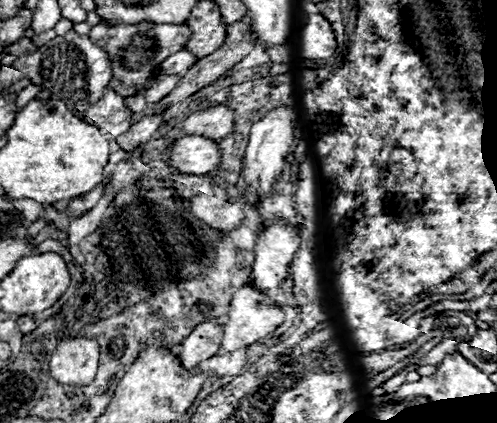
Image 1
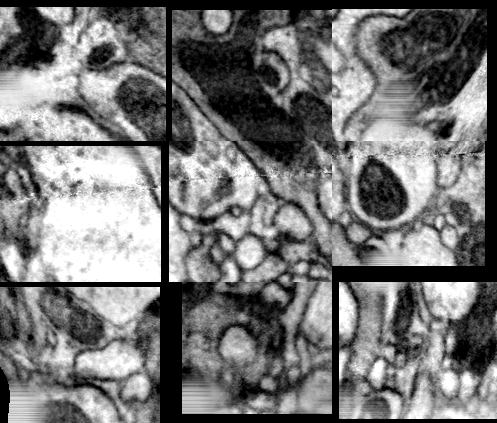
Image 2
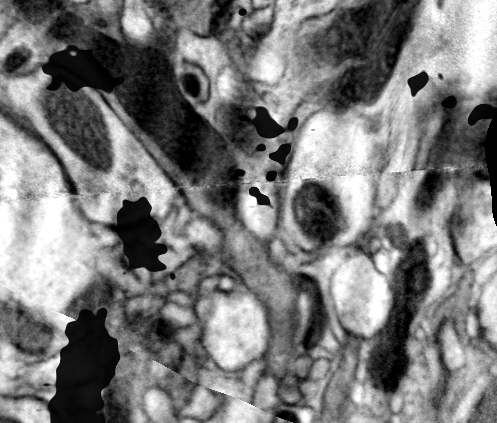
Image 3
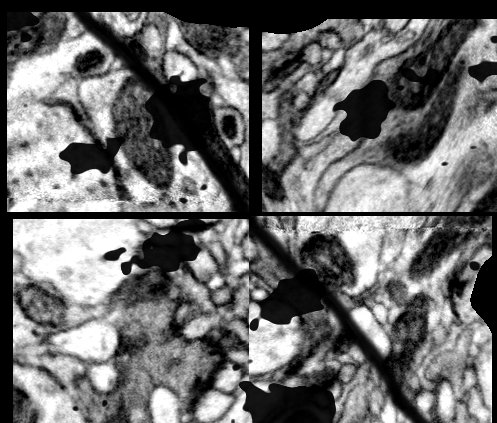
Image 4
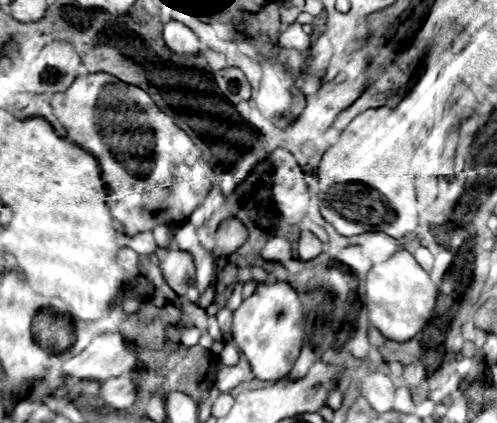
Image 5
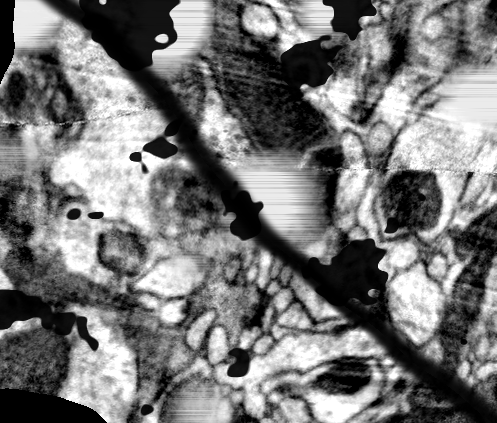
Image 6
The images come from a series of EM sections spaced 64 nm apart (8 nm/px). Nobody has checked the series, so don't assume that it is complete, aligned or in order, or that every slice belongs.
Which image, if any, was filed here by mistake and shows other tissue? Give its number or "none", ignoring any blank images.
1

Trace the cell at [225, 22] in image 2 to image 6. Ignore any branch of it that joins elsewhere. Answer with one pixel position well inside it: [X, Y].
[259, 23]

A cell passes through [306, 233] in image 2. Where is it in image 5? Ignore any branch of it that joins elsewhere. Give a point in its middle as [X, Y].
[229, 235]

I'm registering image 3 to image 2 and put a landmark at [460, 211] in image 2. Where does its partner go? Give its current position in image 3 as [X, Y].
[395, 232]

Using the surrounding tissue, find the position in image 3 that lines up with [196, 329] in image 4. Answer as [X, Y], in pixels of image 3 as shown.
[149, 322]

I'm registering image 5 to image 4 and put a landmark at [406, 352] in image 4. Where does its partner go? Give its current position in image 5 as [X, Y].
[454, 303]

